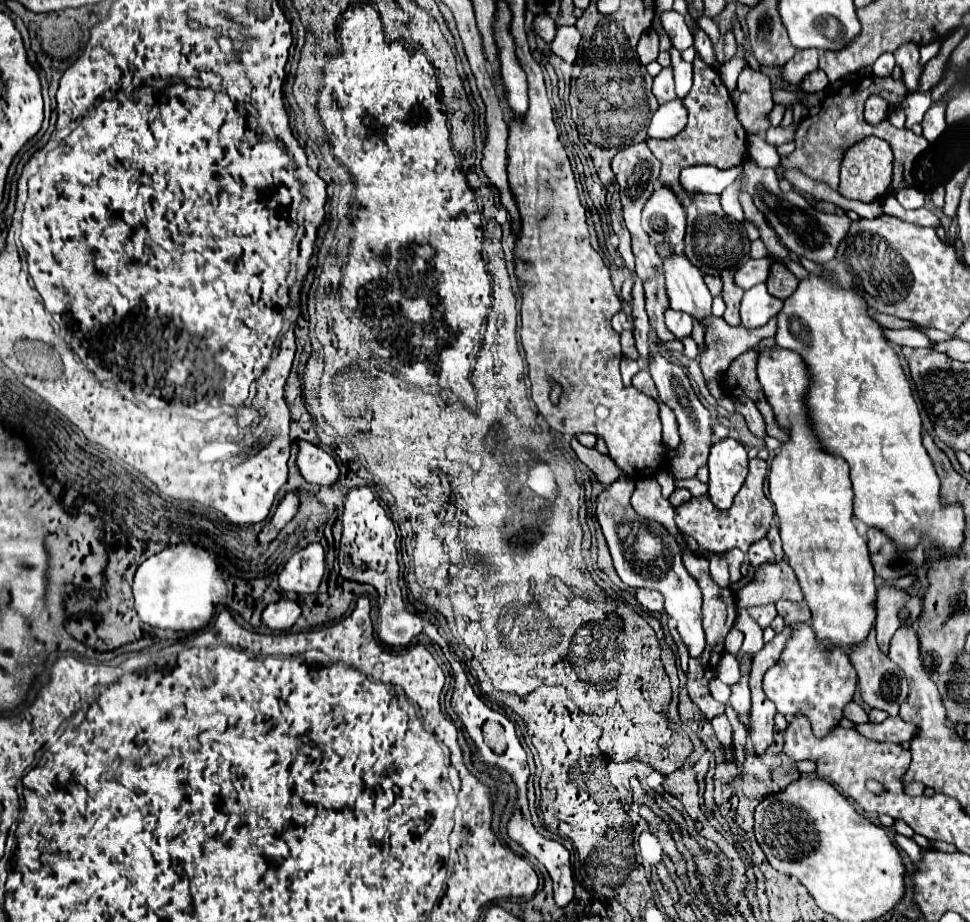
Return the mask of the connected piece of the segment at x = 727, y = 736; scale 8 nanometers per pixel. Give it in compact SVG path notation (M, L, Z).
M720 715L716 719L712 719L712 727L714 727L714 733L716 733L716 739L720 741L720 745L724 747L724 759L726 759L726 765L732 763L732 727L726 719L726 715Z

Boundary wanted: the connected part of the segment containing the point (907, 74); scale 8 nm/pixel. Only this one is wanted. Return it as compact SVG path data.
M906 41L902 43L896 51L894 51L894 57L896 57L896 65L902 67L902 81L906 83L908 91L914 91L918 87L918 77L920 77L920 71L922 67L918 65L918 43L912 43L912 41Z

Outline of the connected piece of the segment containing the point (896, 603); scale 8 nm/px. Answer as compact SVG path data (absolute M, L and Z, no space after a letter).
M880 587L878 589L878 599L876 599L876 607L878 607L876 639L878 639L878 647L882 653L888 654L892 635L900 627L898 611L900 611L902 605L906 605L910 609L908 623L912 625L918 619L920 611L922 611L920 597L918 595L908 595L904 591L896 591L892 587Z

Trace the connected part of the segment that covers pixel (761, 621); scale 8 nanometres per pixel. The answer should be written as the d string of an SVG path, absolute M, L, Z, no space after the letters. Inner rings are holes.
M772 603L770 605L762 605L762 607L750 607L748 613L762 629L766 629L772 623L772 619L776 617L776 607Z

